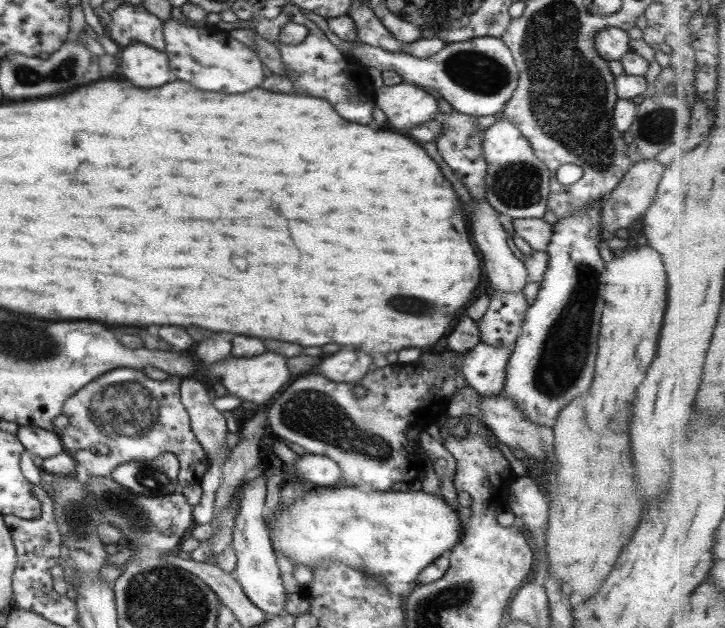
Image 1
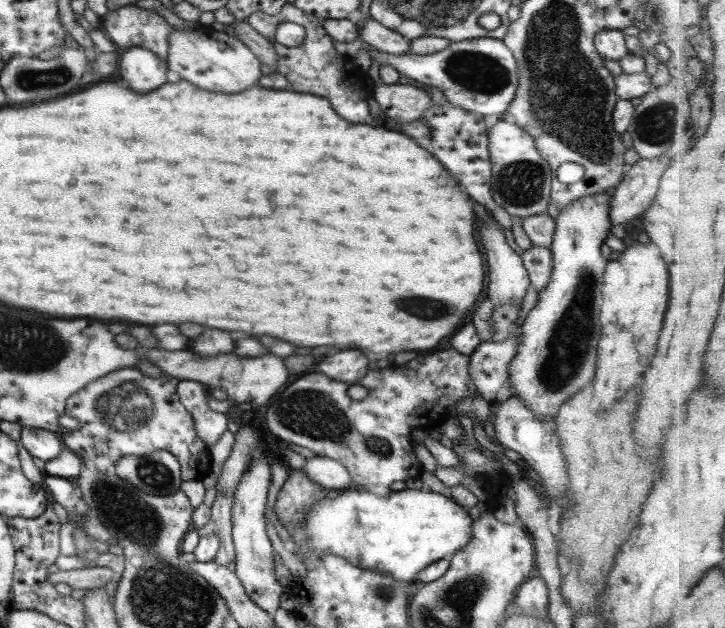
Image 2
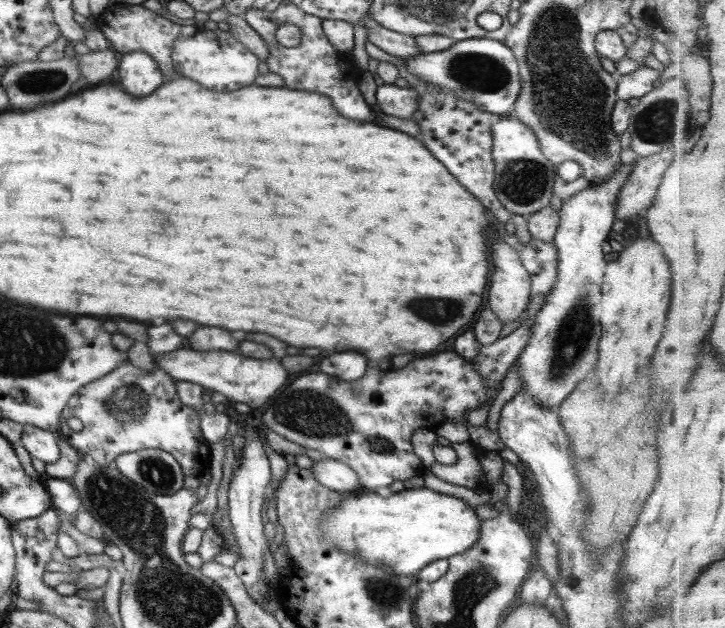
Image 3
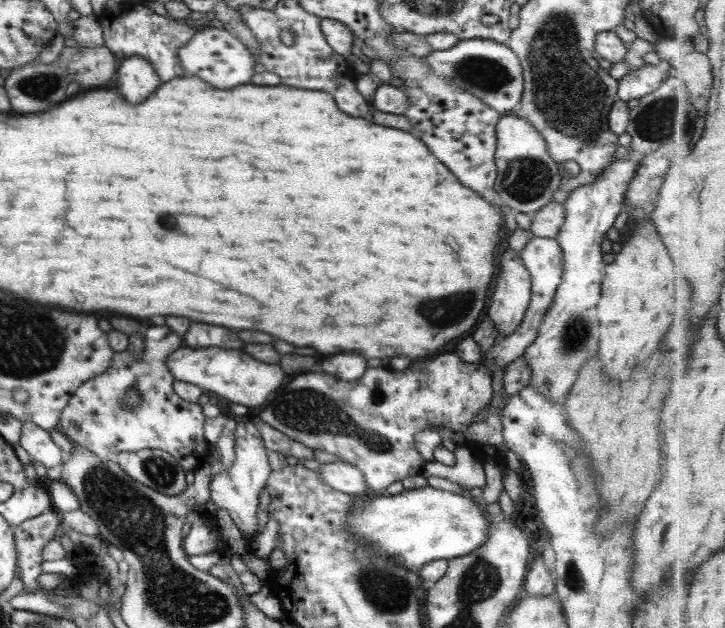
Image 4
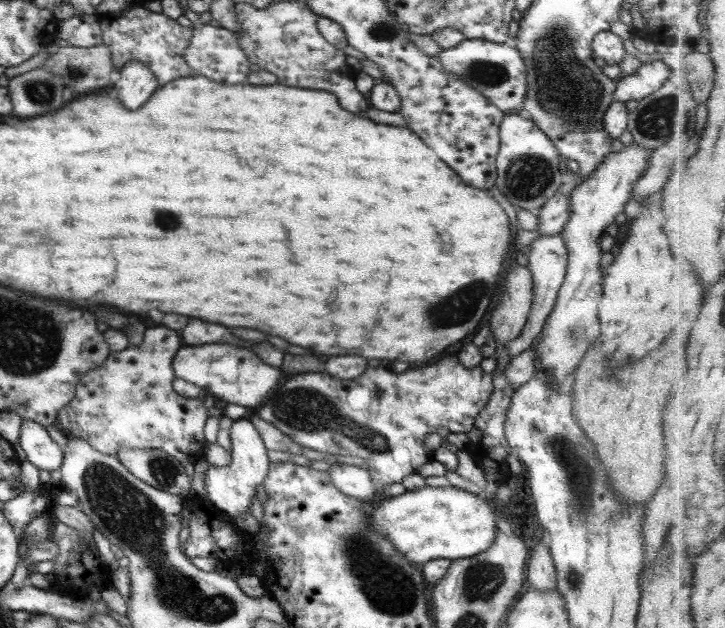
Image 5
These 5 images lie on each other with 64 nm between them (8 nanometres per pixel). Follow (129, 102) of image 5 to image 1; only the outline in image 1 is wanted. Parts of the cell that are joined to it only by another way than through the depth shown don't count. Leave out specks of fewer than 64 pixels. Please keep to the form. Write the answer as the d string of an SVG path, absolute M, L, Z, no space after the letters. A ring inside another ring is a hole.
M134 43L120 50L118 74L124 74L138 88L158 88L170 80L170 66L165 52L144 43Z

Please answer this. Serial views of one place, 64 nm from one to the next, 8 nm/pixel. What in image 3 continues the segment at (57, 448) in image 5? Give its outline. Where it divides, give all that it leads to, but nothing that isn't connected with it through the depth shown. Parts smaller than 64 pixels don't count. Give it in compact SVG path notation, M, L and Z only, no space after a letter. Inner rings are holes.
M23 425L21 440L32 459L38 458L47 465L60 458L57 437L57 432L42 430L32 425Z

